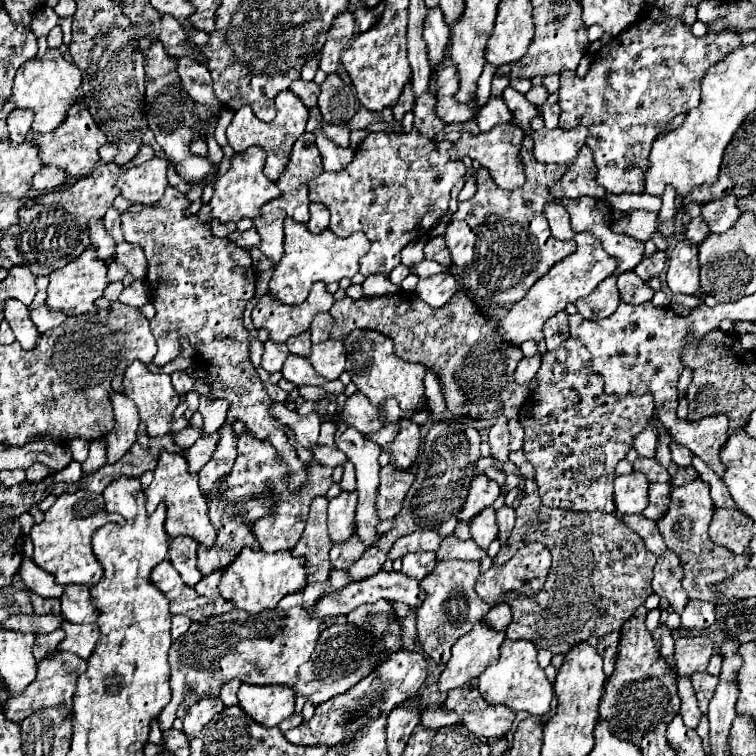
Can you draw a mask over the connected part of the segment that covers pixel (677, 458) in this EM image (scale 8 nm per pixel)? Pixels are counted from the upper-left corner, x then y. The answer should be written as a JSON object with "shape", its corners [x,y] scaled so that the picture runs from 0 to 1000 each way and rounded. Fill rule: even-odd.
{"shape":[[[888,587],[888,601],[890,601],[890,614],[898,619],[914,619],[914,606],[917,598],[911,593],[903,593],[898,587]]]}

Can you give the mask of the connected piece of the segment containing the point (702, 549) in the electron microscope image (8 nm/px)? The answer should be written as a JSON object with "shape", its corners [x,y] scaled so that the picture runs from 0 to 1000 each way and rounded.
{"shape":[[[917,635],[911,640],[888,648],[885,675],[874,688],[869,688],[869,696],[882,725],[893,728],[903,743],[903,754],[906,754],[903,778],[911,786],[911,791],[948,799],[948,780],[946,780],[948,772],[959,770],[962,762],[967,765],[970,757],[985,754],[993,735],[970,735],[959,725],[948,728],[935,709],[940,683],[943,683],[943,661],[938,656],[938,640],[930,635]]]}

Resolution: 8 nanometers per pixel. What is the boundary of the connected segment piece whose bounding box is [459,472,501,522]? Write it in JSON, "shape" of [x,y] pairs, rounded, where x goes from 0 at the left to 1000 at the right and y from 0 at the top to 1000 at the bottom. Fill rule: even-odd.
{"shape":[[[642,624],[631,627],[623,638],[620,656],[618,656],[615,669],[607,680],[607,688],[612,688],[612,690],[623,688],[623,683],[628,683],[628,677],[636,677],[642,669],[649,669],[660,653],[663,653],[663,646],[655,635],[644,632]]]}

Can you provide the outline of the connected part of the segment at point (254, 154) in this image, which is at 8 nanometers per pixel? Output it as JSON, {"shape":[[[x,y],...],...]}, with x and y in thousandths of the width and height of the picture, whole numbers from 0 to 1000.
{"shape":[[[329,196],[327,201],[321,201],[321,206],[308,204],[306,220],[287,238],[282,262],[276,267],[282,288],[287,288],[290,294],[306,294],[306,291],[316,294],[319,288],[340,288],[345,283],[345,272],[369,259],[366,243],[351,235],[348,217],[351,217],[351,201],[345,196]]]}

